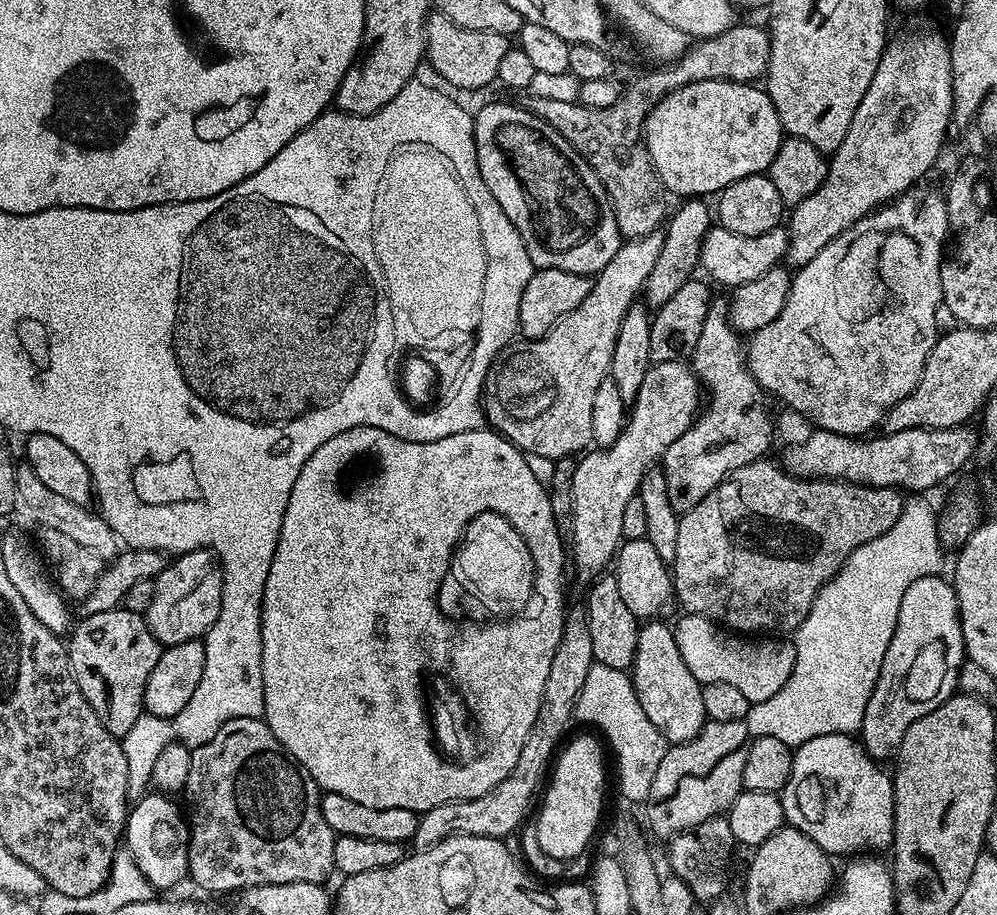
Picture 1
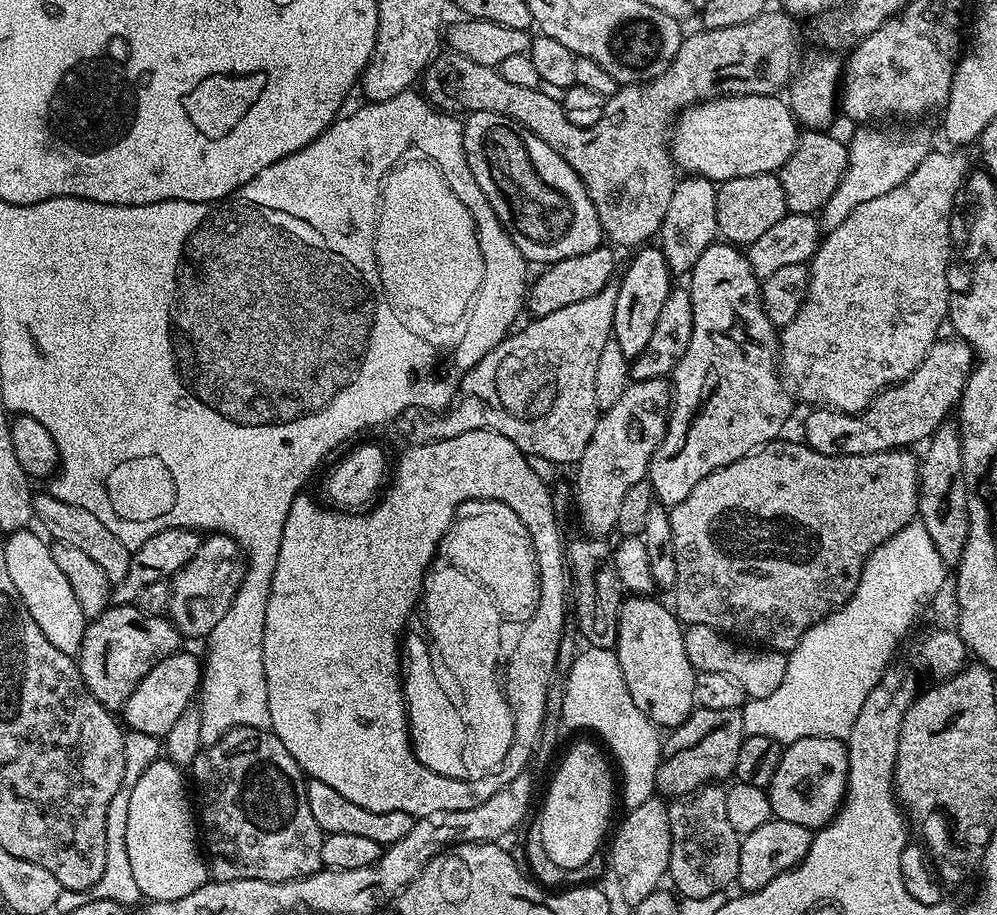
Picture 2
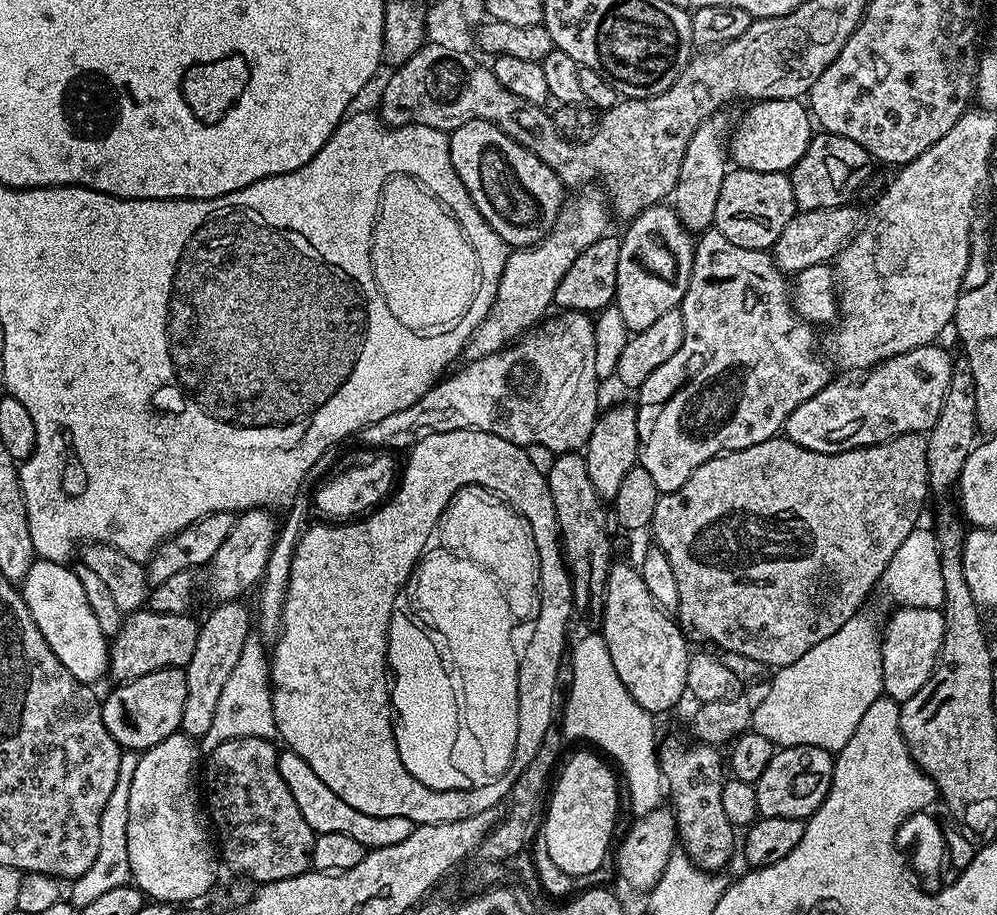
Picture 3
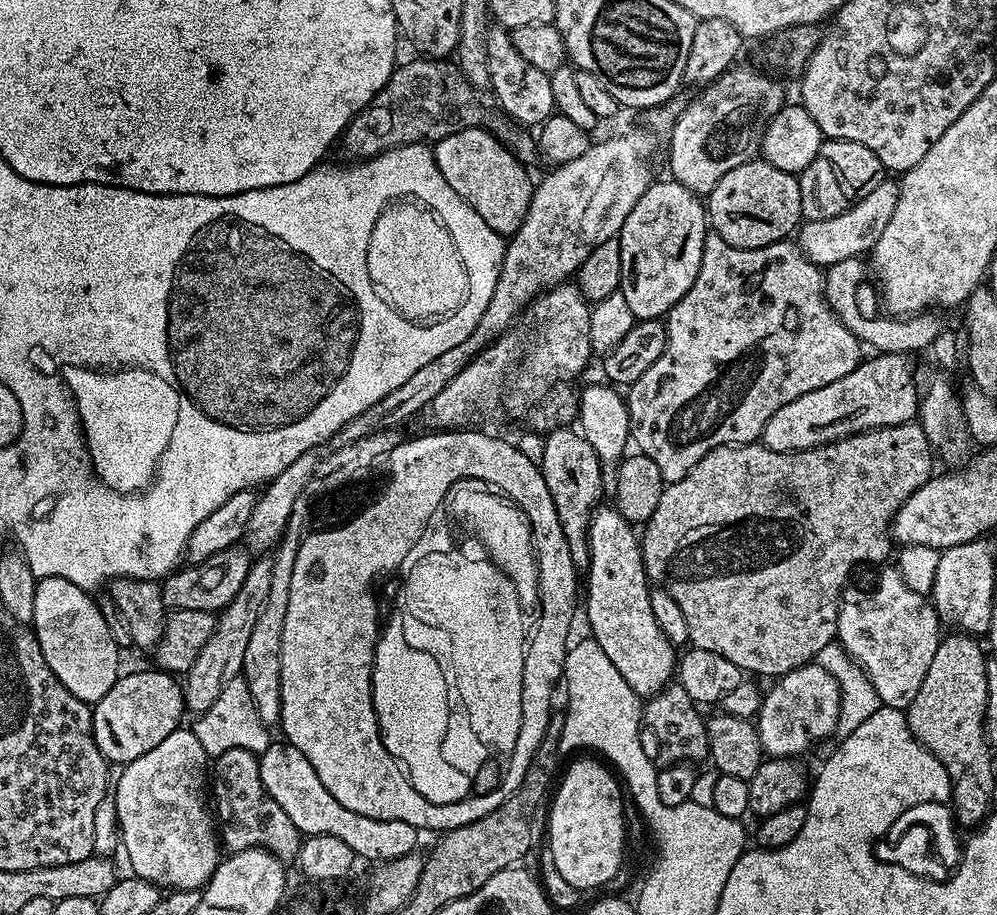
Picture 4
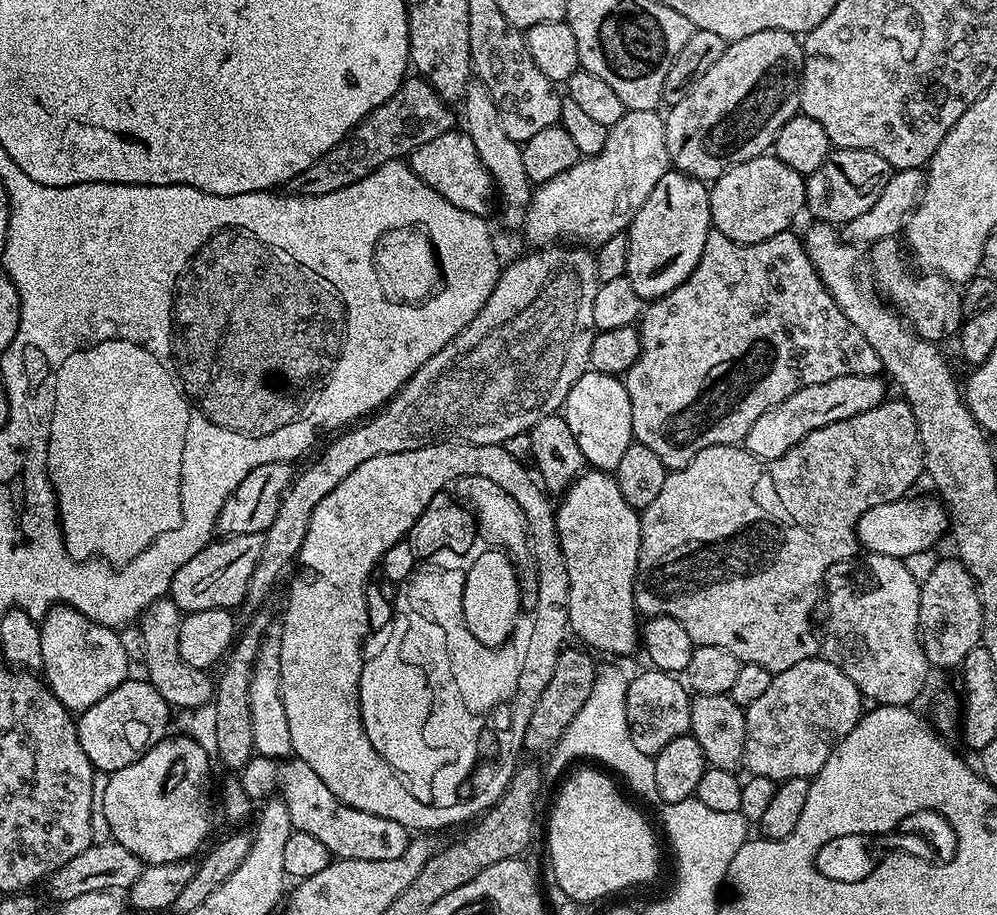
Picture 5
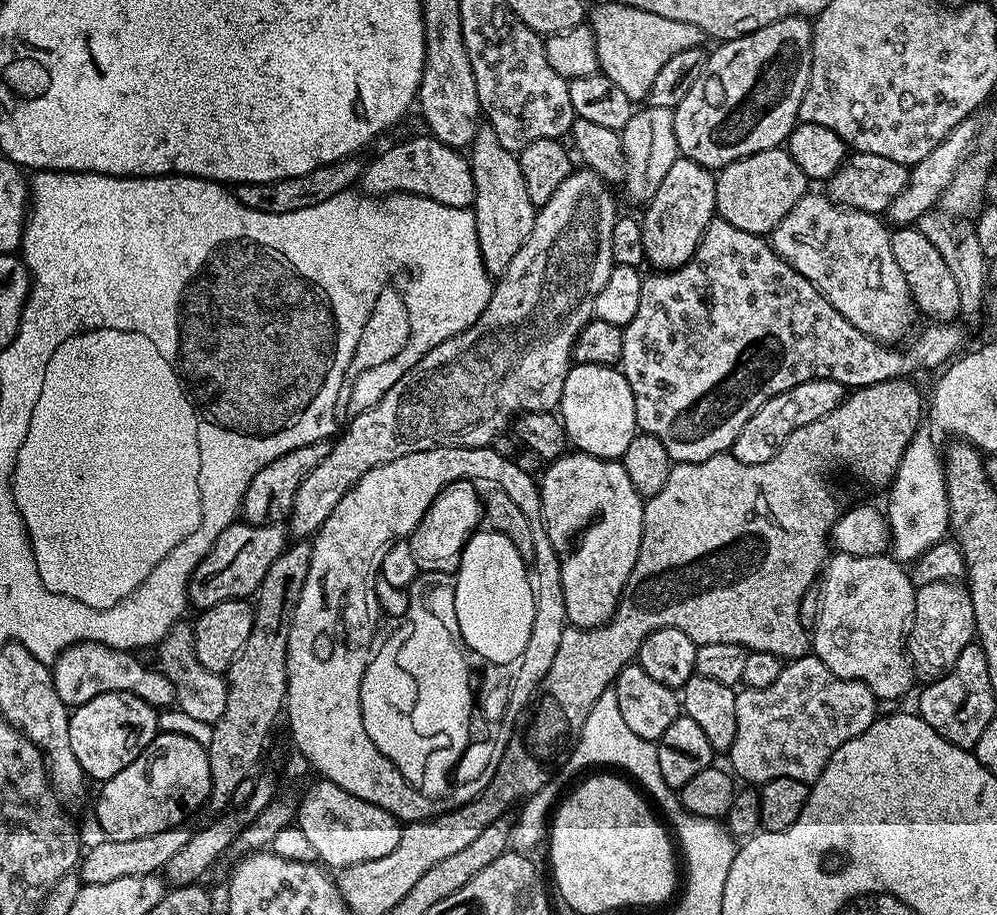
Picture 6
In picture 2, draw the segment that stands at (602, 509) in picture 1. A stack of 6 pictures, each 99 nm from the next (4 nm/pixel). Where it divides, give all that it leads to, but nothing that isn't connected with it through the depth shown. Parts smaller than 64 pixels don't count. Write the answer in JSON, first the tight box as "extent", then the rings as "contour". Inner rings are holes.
{"extent":[574,380,674,538],"contour":[[[632,380],[626,390],[622,390],[622,398],[618,398],[618,402],[614,402],[614,406],[603,409],[600,414],[599,420],[596,421],[594,426],[594,434],[590,434],[590,442],[586,446],[586,454],[582,454],[579,464],[575,465],[574,472],[576,472],[576,508],[580,511],[580,520],[584,523],[584,528],[589,537],[604,538],[607,537],[607,532],[610,533],[615,529],[618,522],[618,513],[622,506],[622,497],[626,495],[626,490],[630,490],[630,486],[634,486],[639,480],[645,479],[648,475],[648,467],[650,466],[650,458],[654,454],[654,450],[658,450],[658,446],[664,440],[664,434],[670,419],[670,409],[674,404],[674,392],[670,387],[668,389],[669,381],[662,380]]]}

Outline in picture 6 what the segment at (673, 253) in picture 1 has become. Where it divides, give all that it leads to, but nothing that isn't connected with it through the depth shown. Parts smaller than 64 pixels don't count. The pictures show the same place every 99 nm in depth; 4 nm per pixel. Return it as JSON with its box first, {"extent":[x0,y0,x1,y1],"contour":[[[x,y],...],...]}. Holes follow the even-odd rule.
{"extent":[674,16,812,170],"contour":[[[787,16],[778,22],[770,22],[770,26],[762,26],[762,30],[754,30],[742,38],[725,40],[715,45],[716,49],[708,52],[708,61],[694,86],[690,86],[690,94],[678,102],[674,110],[674,138],[678,142],[680,156],[685,160],[698,162],[709,170],[719,170],[725,168],[730,162],[746,158],[750,154],[758,154],[758,150],[770,150],[781,147],[787,141],[788,135],[798,123],[798,106],[808,89],[808,79],[810,78],[810,66],[812,65],[812,25],[805,17]]]}

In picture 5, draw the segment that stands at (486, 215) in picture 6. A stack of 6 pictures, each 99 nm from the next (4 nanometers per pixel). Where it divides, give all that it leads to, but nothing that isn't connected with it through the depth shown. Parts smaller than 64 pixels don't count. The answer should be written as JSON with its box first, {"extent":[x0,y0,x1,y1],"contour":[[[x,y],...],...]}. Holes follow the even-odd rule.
{"extent":[463,80,534,229],"contour":[[[469,80],[464,98],[463,131],[474,142],[474,150],[478,154],[482,166],[486,166],[488,173],[492,175],[492,183],[498,193],[498,200],[504,203],[504,209],[500,216],[508,228],[523,229],[524,219],[528,214],[528,203],[532,201],[534,185],[526,174],[526,166],[522,166],[522,147],[517,141],[506,135],[502,130],[502,121],[498,119],[498,106],[494,106],[494,98],[490,98],[490,90],[480,80]]]}

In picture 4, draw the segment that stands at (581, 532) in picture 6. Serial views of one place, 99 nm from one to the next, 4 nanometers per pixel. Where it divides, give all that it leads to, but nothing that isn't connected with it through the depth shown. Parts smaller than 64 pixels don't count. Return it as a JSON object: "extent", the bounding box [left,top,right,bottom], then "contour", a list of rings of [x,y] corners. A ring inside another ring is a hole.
{"extent":[582,506,678,698],"contour":[[[600,506],[593,511],[592,521],[588,528],[588,567],[586,569],[586,595],[582,608],[588,611],[588,628],[591,639],[598,642],[614,662],[618,674],[626,678],[626,686],[634,690],[637,696],[647,698],[658,694],[663,688],[673,683],[678,672],[678,652],[669,643],[666,634],[654,619],[654,610],[650,610],[650,581],[644,571],[644,555],[640,552],[642,543],[637,529],[629,524],[616,507]]]}

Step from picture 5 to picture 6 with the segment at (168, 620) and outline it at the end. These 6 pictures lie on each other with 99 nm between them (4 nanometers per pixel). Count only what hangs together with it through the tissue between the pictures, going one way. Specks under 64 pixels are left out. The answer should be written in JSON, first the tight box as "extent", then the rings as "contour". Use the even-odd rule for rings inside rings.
{"extent":[158,624,227,725],"contour":[[[177,624],[160,639],[158,645],[158,668],[164,677],[174,686],[176,691],[175,707],[185,712],[190,718],[196,718],[210,725],[222,718],[222,710],[226,710],[227,679],[221,673],[206,670],[202,662],[198,662],[198,654],[194,654],[194,634],[192,624]]]}

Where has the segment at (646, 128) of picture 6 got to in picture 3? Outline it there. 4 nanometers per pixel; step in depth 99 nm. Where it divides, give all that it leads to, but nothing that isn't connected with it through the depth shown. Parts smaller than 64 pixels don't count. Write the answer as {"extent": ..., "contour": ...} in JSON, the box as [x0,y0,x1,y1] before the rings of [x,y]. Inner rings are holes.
{"extent":[462,190,610,360],"contour":[[[600,190],[584,192],[573,200],[571,197],[570,206],[561,211],[559,220],[543,240],[509,251],[506,270],[502,270],[494,302],[486,318],[468,339],[462,353],[463,359],[477,360],[501,352],[533,331],[549,315],[548,307],[553,307],[558,282],[562,282],[562,277],[566,275],[566,270],[570,270],[574,258],[578,258],[578,254],[586,250],[586,246],[594,246],[594,242],[598,242],[598,238],[609,231],[608,220],[610,221],[610,209],[605,193]]]}

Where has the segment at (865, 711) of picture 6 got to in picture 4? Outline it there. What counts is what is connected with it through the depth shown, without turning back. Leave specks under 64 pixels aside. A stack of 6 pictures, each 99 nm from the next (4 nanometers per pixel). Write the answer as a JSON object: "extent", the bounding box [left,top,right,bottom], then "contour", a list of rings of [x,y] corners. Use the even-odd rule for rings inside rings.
{"extent":[754,662,840,758],"contour":[[[818,662],[804,664],[793,672],[779,677],[772,689],[764,692],[764,701],[760,703],[760,710],[754,723],[765,753],[772,758],[800,758],[803,752],[815,740],[824,740],[836,731],[836,723],[840,717],[840,687],[828,671]]]}

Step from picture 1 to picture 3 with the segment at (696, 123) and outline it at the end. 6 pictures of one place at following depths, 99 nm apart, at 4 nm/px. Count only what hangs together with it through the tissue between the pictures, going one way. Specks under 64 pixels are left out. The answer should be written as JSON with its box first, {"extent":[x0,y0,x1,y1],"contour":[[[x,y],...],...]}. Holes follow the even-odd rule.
{"extent":[726,100,814,173],"contour":[[[762,100],[749,108],[752,109],[737,124],[735,121],[726,144],[731,163],[737,168],[791,173],[814,135],[809,109],[800,100]]]}

